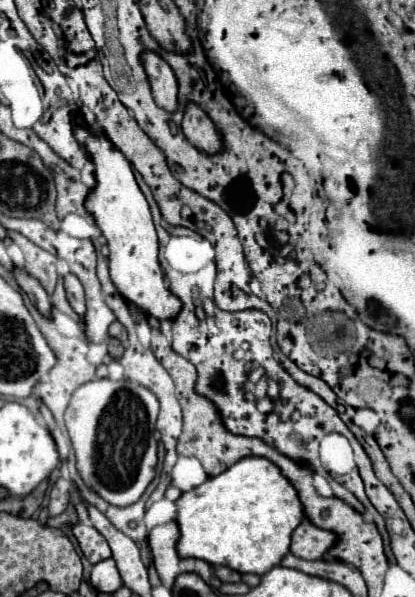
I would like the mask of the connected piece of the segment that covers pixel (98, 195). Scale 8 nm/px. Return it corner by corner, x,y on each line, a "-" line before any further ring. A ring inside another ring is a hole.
76,126
74,134
76,134
76,140
88,150
96,166
98,184
88,194
86,208
88,212
92,212
98,228
102,230
106,238
106,244
110,250
108,254
110,278
114,286
124,296
124,300
134,304
142,314
156,320
174,320
182,310
182,302
166,286
164,272
160,268
159,242
154,222
152,222
150,206
134,178
132,164
124,158
124,154
114,150
108,138
96,136
88,126

